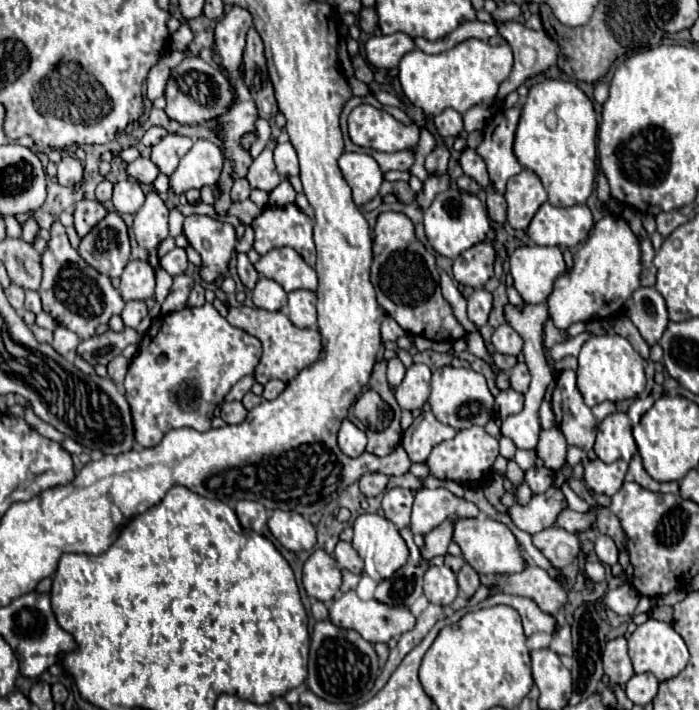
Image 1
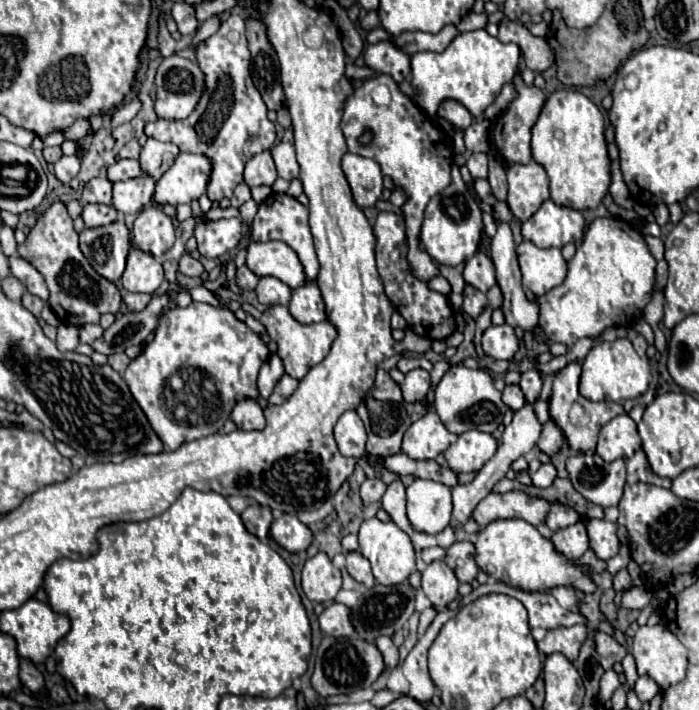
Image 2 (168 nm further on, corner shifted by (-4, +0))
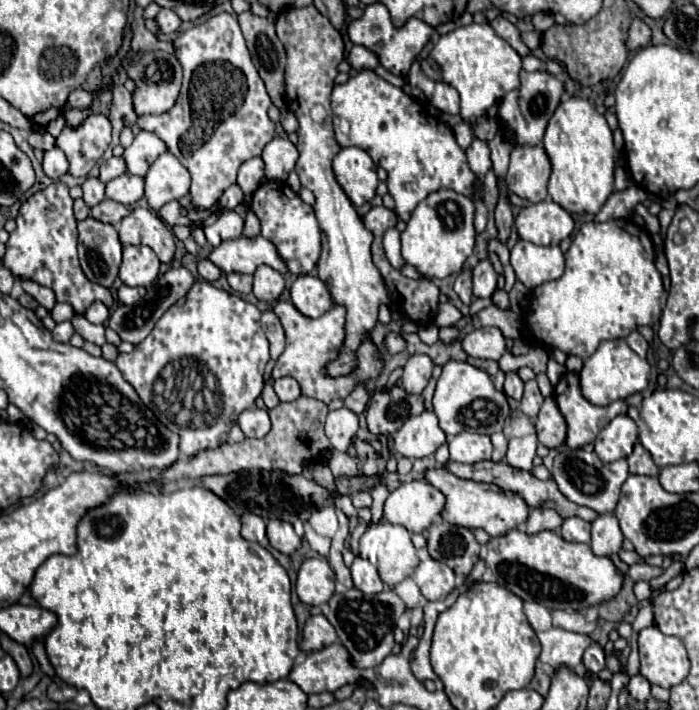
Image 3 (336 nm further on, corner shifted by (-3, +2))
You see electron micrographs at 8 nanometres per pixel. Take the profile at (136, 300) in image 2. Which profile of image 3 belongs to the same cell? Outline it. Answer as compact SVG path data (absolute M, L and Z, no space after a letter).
M123 284L119 288L119 300L121 300L121 304L135 304L135 302L139 302L139 298L143 298L143 294L145 294L145 288L141 288L141 286L131 288L131 286Z

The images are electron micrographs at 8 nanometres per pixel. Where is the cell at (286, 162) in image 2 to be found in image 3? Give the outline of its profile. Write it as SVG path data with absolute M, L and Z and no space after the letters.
M273 138L261 154L265 162L265 178L267 180L285 180L287 174L295 168L295 162L299 158L299 152L295 144L291 144L287 138Z

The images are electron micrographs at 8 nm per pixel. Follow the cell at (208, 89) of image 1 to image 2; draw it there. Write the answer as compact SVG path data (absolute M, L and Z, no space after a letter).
M164 58L156 72L156 114L166 120L184 120L204 94L204 72L182 58Z

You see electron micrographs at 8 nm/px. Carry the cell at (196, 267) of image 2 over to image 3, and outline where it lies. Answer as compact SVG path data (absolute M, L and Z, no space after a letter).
M201 258L201 260L197 262L197 266L199 266L199 276L201 276L203 280L207 280L207 282L215 282L215 280L221 276L221 270L219 270L213 262L209 262L207 258Z

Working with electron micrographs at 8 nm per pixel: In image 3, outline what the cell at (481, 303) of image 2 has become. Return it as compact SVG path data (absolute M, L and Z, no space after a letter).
M461 270L461 274L457 274L457 280L453 284L453 290L459 294L459 298L465 304L471 304L473 294L471 294L471 270Z

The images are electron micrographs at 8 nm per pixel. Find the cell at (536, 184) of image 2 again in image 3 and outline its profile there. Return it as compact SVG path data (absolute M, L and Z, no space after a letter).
M515 146L511 152L509 170L505 174L507 188L531 202L547 200L547 180L551 162L543 146Z

